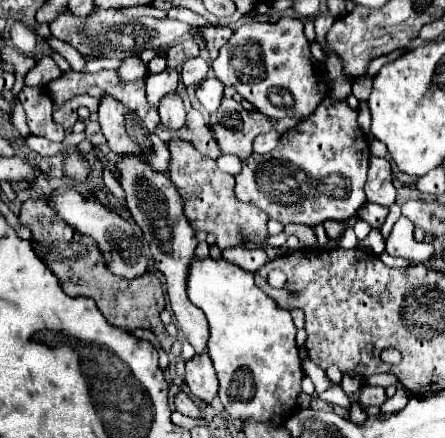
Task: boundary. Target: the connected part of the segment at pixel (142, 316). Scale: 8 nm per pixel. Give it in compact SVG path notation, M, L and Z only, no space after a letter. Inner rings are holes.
M46 198L26 200L22 204L22 212L18 218L22 224L26 224L32 230L32 236L34 236L32 242L34 242L36 254L60 278L60 284L66 294L70 294L70 296L80 294L80 296L94 298L98 304L98 310L116 328L122 328L128 332L132 332L134 328L152 330L156 334L156 338L160 340L162 348L166 352L170 352L172 338L166 334L166 328L160 320L160 310L164 308L164 292L162 292L162 284L154 272L146 272L132 280L112 274L106 268L106 260L104 260L104 254L100 252L98 244L92 238L78 234L72 226L66 226L66 222L60 216L56 216L56 212L48 206Z

